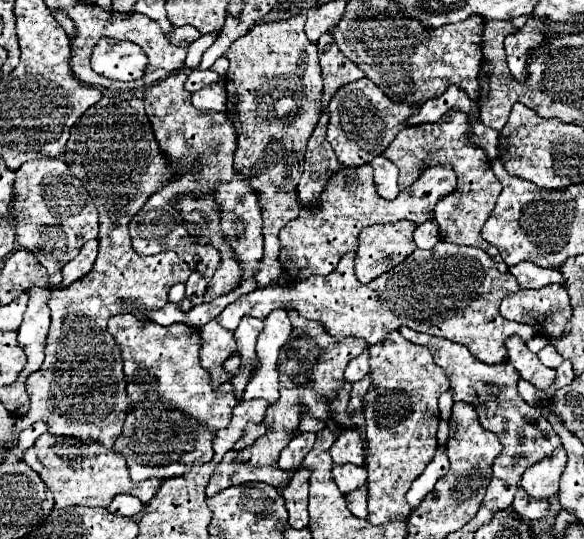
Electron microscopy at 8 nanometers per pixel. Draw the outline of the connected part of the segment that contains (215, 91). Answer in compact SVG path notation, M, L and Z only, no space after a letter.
M208 86L192 94L192 105L202 110L225 112L227 92L224 86Z

